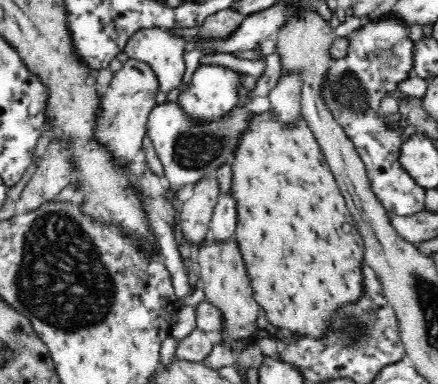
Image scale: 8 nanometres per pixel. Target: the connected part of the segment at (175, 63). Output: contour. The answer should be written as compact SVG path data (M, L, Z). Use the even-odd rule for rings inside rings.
M158 27L137 30L126 41L124 50L129 58L146 63L158 83L159 93L179 89L187 73L185 37L169 36L169 29Z

